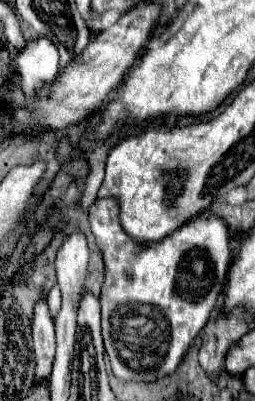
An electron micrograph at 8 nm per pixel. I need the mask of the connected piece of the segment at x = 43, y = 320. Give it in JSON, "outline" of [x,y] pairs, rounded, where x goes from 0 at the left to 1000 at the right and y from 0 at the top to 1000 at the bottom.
{"outline":[[[161,738],[129,768],[129,873],[145,888],[137,953],[161,953],[192,943],[216,893],[216,808],[184,763],[184,738]]]}

